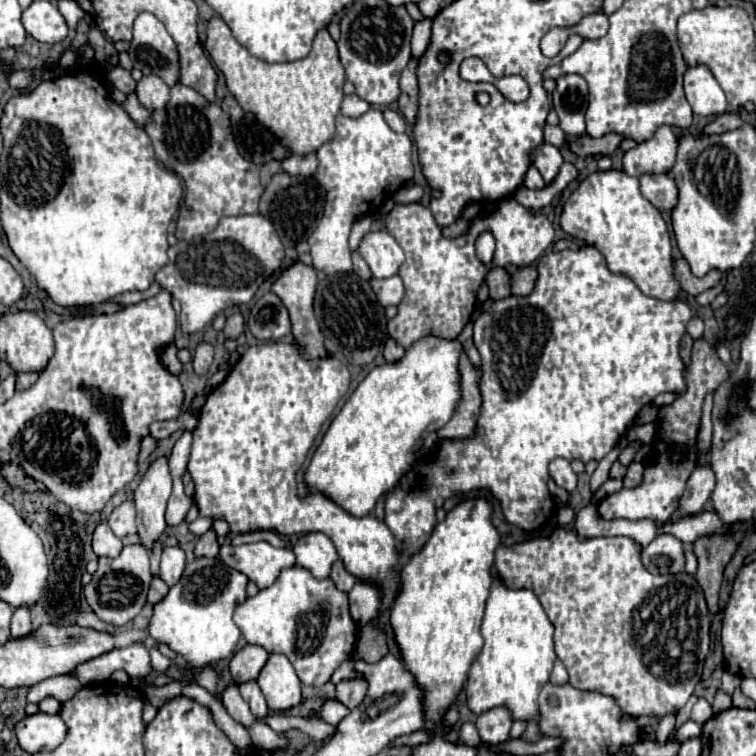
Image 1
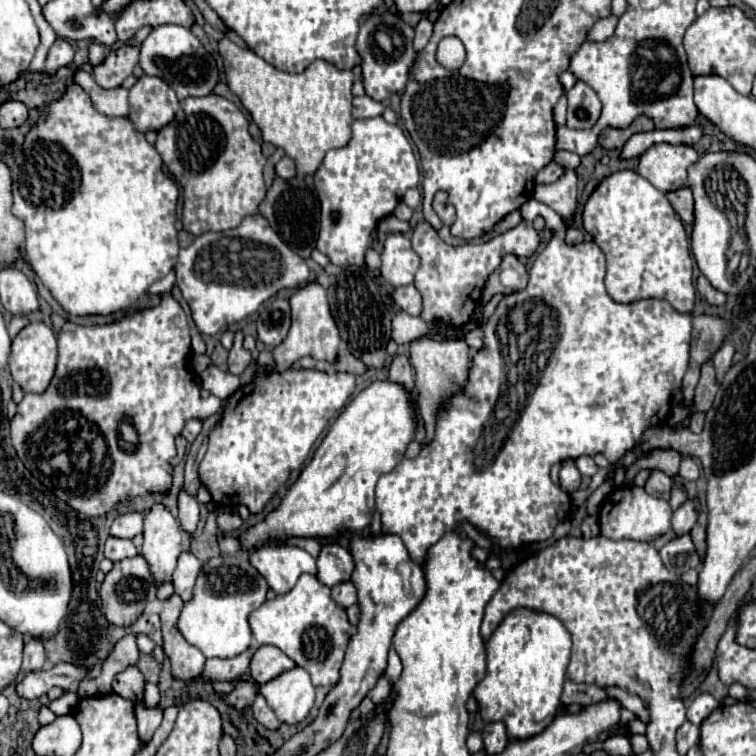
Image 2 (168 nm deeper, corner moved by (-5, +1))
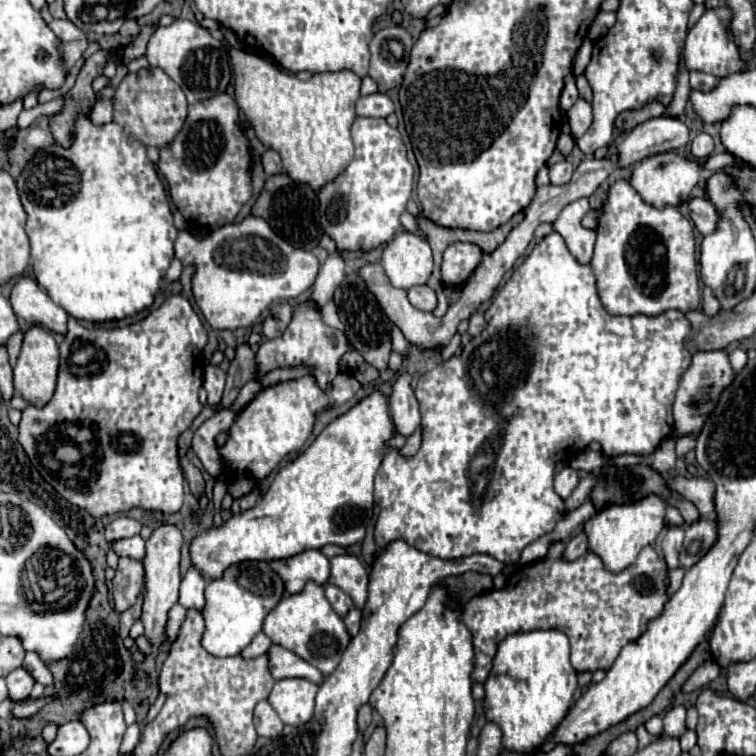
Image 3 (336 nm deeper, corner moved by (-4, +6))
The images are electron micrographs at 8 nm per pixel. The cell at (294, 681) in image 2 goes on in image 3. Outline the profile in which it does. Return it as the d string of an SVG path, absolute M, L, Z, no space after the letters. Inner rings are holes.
M280 679L272 687L268 703L286 725L304 725L314 713L316 693L318 685L308 679Z

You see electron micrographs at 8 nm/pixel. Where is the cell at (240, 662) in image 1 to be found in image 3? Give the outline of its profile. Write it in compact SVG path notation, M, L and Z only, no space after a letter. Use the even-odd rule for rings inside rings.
M272 645L266 651L266 657L270 661L270 673L274 679L284 679L284 677L306 677L314 683L320 683L324 677L322 673L308 665L304 659L300 659L296 653L280 647L280 645Z

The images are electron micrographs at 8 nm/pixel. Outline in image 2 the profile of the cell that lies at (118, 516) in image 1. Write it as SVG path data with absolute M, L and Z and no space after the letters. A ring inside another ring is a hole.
M129 512L111 524L111 536L115 538L133 538L143 532L143 514L139 512Z

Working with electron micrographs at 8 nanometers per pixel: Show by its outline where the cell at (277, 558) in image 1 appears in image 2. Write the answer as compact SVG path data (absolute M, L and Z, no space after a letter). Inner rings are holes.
M265 546L249 556L251 566L259 570L277 594L287 594L303 572L317 574L317 564L311 554L297 546Z

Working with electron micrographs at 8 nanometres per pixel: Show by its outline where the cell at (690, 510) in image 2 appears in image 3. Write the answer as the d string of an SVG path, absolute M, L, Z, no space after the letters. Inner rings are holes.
M668 525L668 531L662 539L662 551L664 551L664 561L668 563L668 569L678 567L678 551L682 547L684 539L684 525Z

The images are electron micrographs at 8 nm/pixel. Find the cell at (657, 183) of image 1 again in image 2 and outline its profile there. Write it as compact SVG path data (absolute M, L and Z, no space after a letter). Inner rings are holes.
M683 188L683 190L675 190L671 194L667 194L667 198L671 200L675 212L681 216L681 220L685 224L693 224L695 216L693 216L693 196L691 196L691 190L689 188Z

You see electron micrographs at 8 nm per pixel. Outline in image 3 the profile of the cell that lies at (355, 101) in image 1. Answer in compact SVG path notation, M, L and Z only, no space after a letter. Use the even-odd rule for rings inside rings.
M372 93L356 101L356 113L362 117L388 117L394 111L394 105L388 95Z

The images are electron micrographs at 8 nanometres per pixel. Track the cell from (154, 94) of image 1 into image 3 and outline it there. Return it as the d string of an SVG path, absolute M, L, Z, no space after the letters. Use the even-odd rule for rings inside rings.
M154 67L128 73L114 93L114 121L128 135L154 147L164 147L174 139L186 119L186 107L188 103L182 89L166 73L162 73L162 69Z

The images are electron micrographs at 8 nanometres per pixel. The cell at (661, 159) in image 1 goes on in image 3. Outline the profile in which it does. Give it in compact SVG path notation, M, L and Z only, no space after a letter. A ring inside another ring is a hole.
M672 151L668 153L658 153L658 155L650 155L644 161L640 161L640 165L634 169L630 183L632 187L644 197L644 201L648 201L654 207L664 207L664 205L678 205L682 201L686 201L692 193L692 189L698 185L700 173L707 164L707 169L713 169L713 172L723 170L727 167L732 167L734 164L742 165L744 162L728 153L720 153L707 158L705 161L698 161L698 159L688 159L688 157L680 157Z

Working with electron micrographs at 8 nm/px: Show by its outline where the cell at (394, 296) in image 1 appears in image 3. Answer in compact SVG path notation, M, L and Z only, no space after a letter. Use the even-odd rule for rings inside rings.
M416 285L408 289L408 301L420 311L434 311L436 293L428 285Z

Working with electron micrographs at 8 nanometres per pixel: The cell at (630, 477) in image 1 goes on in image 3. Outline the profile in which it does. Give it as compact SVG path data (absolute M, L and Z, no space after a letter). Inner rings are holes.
M672 477L672 479L666 481L666 485L670 485L670 489L674 489L684 499L692 501L698 507L702 517L714 517L714 503L712 503L714 483L710 479L702 479L702 477Z

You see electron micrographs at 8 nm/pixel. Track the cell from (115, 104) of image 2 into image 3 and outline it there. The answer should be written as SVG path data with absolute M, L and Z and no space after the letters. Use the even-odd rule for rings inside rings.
M96 99L92 111L90 111L90 119L94 121L94 125L104 125L112 121L112 99Z

